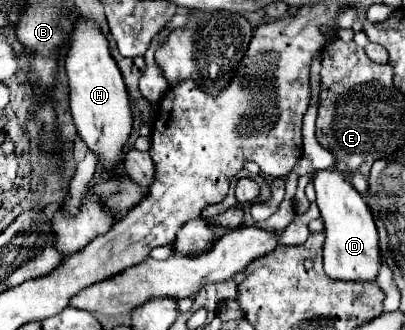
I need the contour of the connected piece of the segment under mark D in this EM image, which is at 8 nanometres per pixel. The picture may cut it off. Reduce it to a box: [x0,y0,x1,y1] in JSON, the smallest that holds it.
[314,169,382,281]

